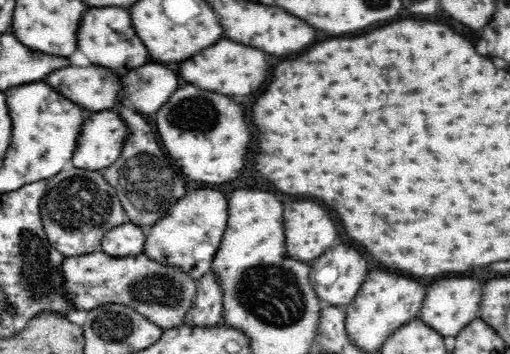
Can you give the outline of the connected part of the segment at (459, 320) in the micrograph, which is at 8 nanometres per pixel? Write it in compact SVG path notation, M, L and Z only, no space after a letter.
M448 278L426 288L426 298L420 308L420 318L442 336L456 336L468 322L478 318L482 300L482 284L474 278Z

